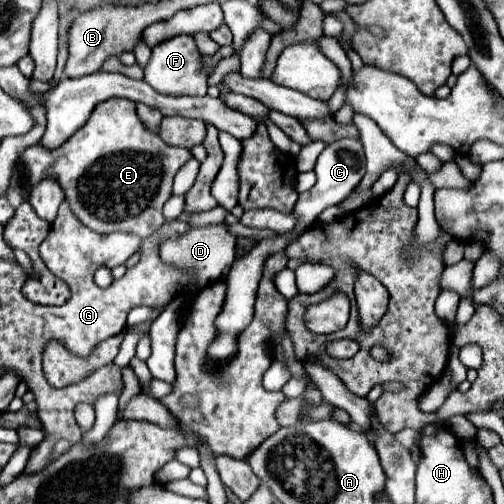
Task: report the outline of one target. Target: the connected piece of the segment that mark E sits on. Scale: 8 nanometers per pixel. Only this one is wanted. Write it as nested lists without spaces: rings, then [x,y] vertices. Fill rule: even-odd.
[[[110,98],[100,102],[92,110],[88,122],[80,130],[76,130],[74,136],[70,136],[60,148],[44,150],[42,144],[34,144],[20,154],[20,158],[16,160],[16,168],[24,174],[22,188],[26,188],[26,196],[44,178],[54,178],[56,182],[60,182],[70,210],[90,230],[126,232],[148,238],[156,232],[156,228],[166,224],[166,218],[162,216],[162,206],[172,194],[172,180],[180,164],[184,164],[188,158],[192,158],[188,148],[168,146],[164,140],[160,140],[160,136],[150,134],[150,130],[142,126],[136,116],[136,102],[128,98]]]

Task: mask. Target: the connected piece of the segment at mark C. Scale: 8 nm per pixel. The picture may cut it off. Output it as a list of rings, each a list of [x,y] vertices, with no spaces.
[[[344,138],[344,140],[338,140],[334,144],[328,144],[322,154],[318,156],[318,162],[316,162],[316,168],[314,168],[318,180],[314,184],[312,190],[308,192],[302,192],[298,202],[296,202],[296,208],[294,212],[300,216],[298,218],[298,228],[292,230],[292,234],[296,232],[302,232],[304,228],[308,228],[316,218],[318,214],[328,208],[328,206],[336,206],[340,204],[362,180],[364,172],[366,172],[366,160],[364,160],[364,150],[362,150],[362,144],[356,142],[356,140],[350,140],[350,138]]]

